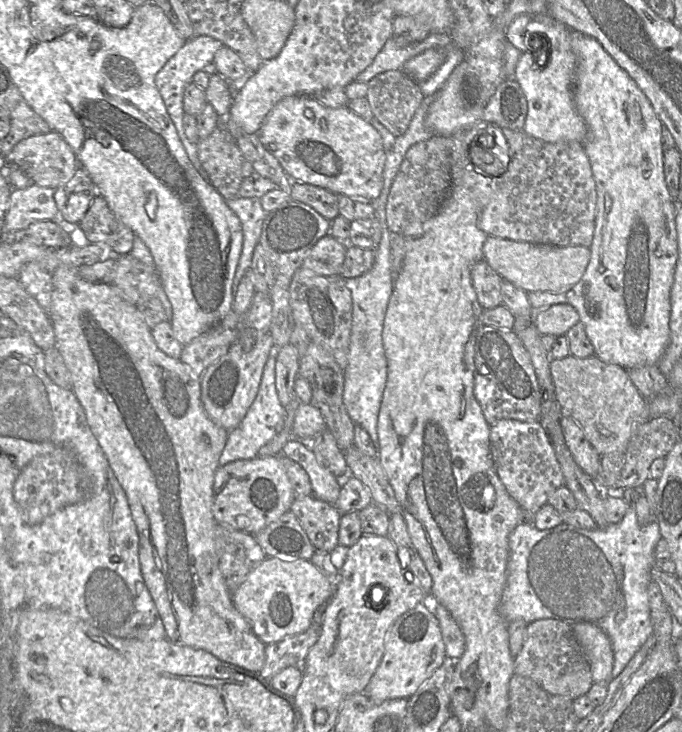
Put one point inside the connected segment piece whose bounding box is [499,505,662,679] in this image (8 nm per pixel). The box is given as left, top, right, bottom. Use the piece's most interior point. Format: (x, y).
(601, 576)

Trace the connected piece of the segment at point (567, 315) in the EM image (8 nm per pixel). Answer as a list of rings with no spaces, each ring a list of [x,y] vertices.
[[[556,304],[535,312],[535,324],[541,335],[566,336],[579,322],[577,310],[570,304]]]

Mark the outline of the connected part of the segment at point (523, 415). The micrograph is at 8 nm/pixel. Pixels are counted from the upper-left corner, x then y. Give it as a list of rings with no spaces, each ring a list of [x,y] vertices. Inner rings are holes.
[[[480,328],[475,345],[474,396],[489,426],[502,419],[539,421],[541,390],[528,352],[513,330]]]

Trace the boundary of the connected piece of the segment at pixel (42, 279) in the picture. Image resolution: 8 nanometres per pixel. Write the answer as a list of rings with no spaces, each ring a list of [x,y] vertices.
[[[36,262],[23,266],[17,279],[24,289],[48,313],[52,302],[52,274],[48,273]]]

